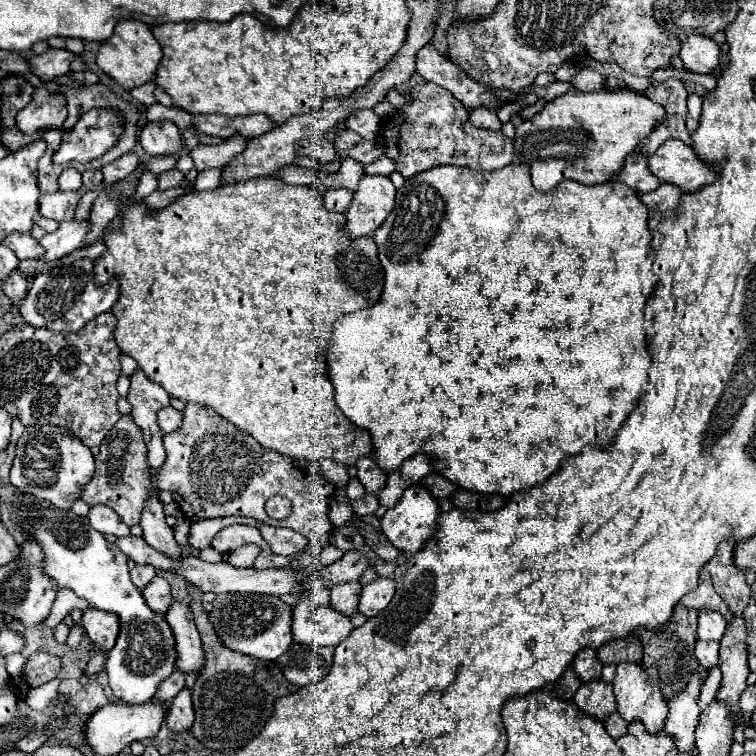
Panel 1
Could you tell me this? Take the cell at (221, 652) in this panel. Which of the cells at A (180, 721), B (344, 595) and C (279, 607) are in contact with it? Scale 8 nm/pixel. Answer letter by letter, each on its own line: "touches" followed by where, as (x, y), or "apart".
A: touches (193, 709)
B: apart
C: touches (234, 649)

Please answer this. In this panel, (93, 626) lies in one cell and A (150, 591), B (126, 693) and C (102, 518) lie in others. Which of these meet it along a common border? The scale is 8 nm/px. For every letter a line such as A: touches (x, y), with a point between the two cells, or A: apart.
A: apart
B: touches (118, 622)
C: apart

